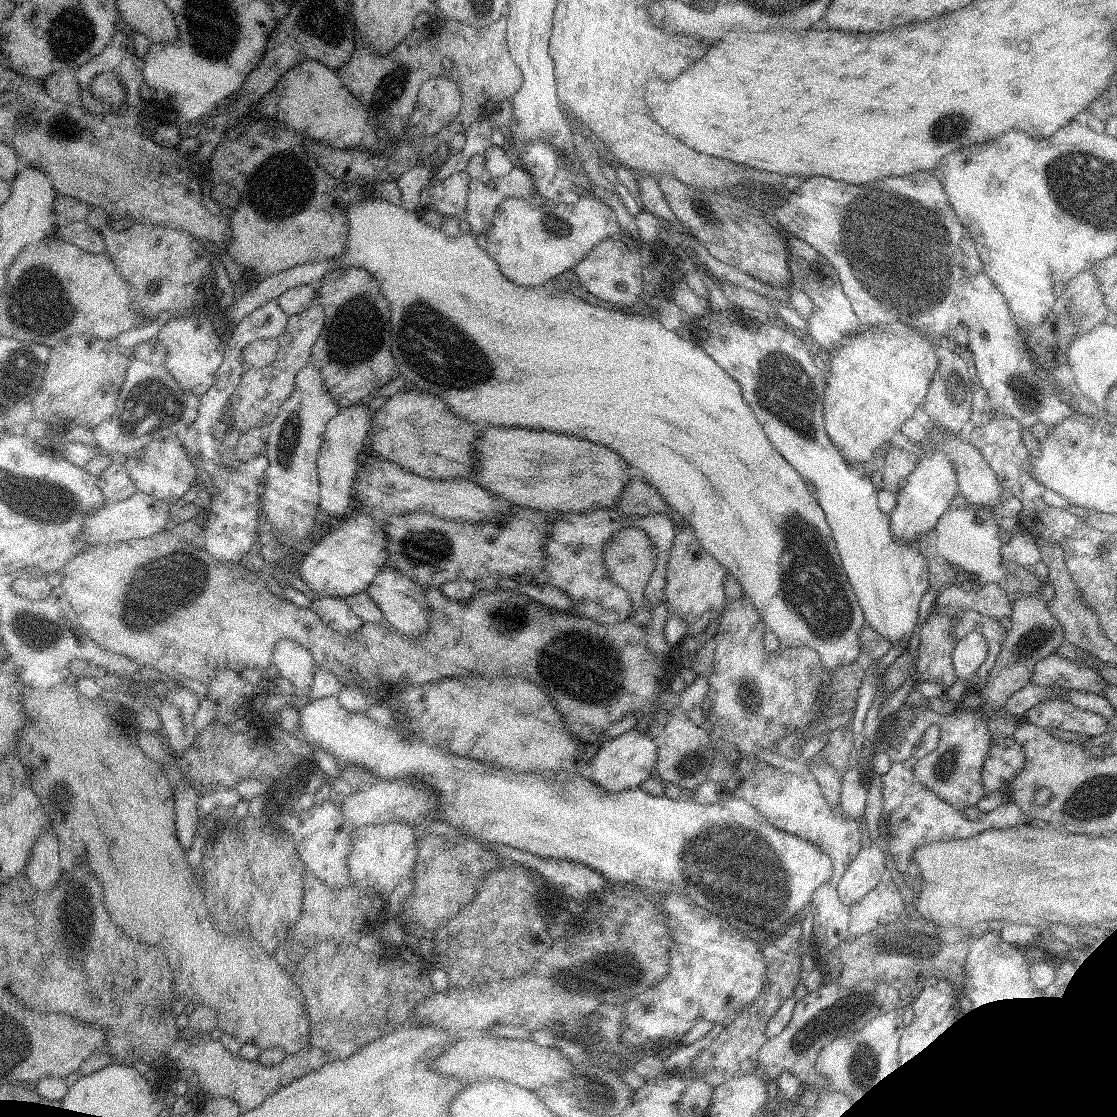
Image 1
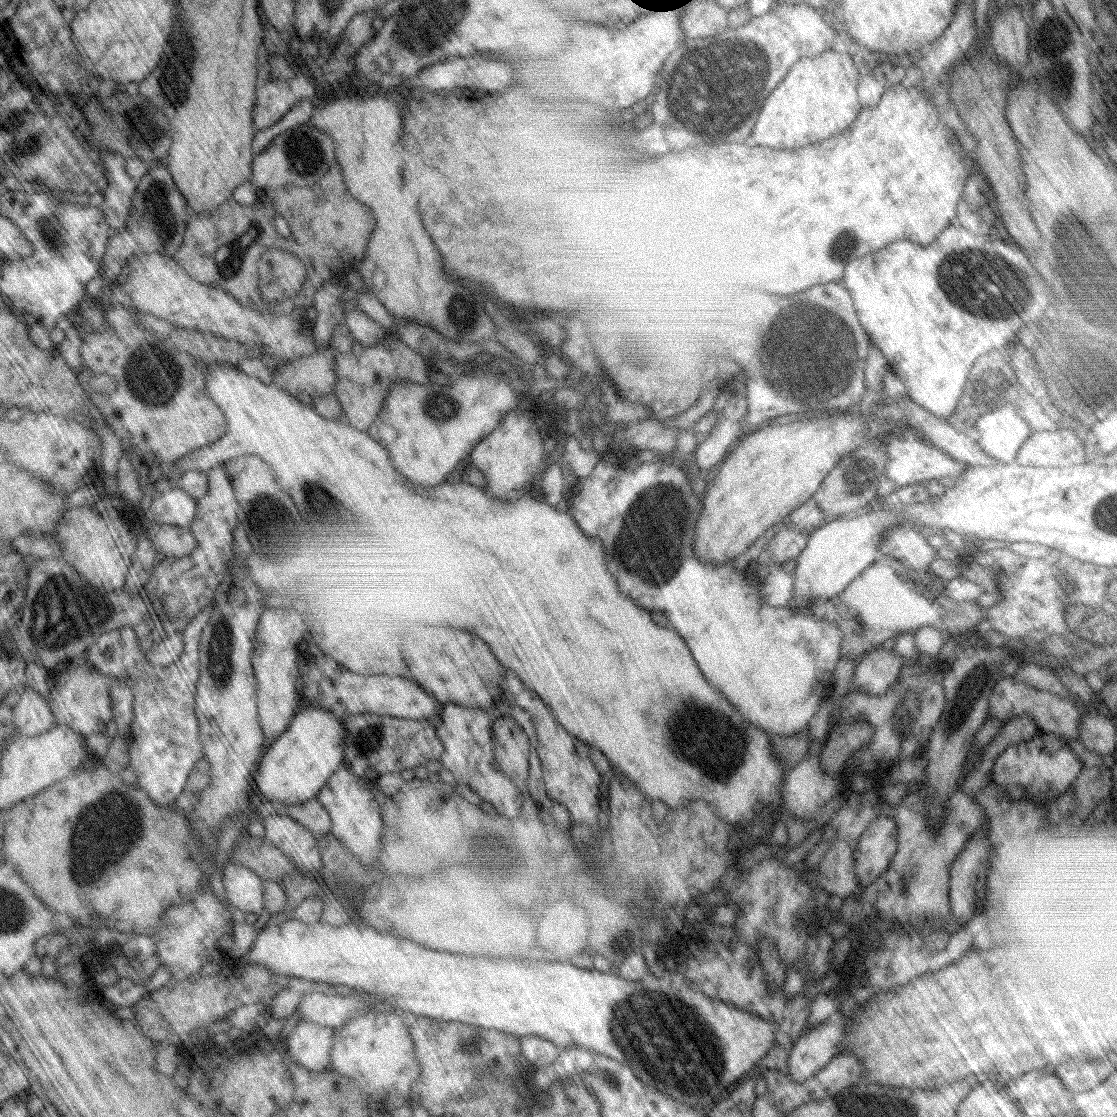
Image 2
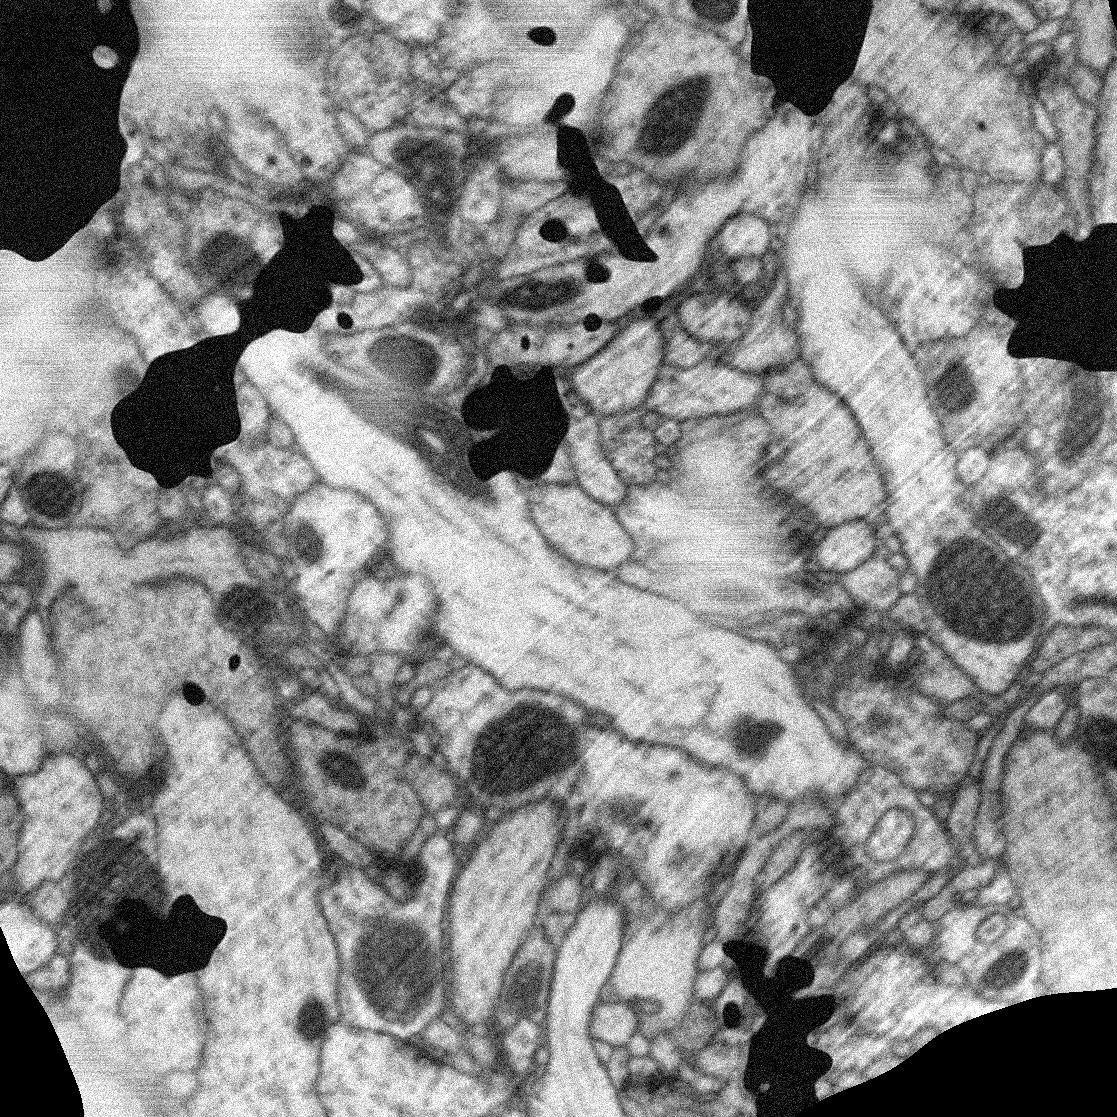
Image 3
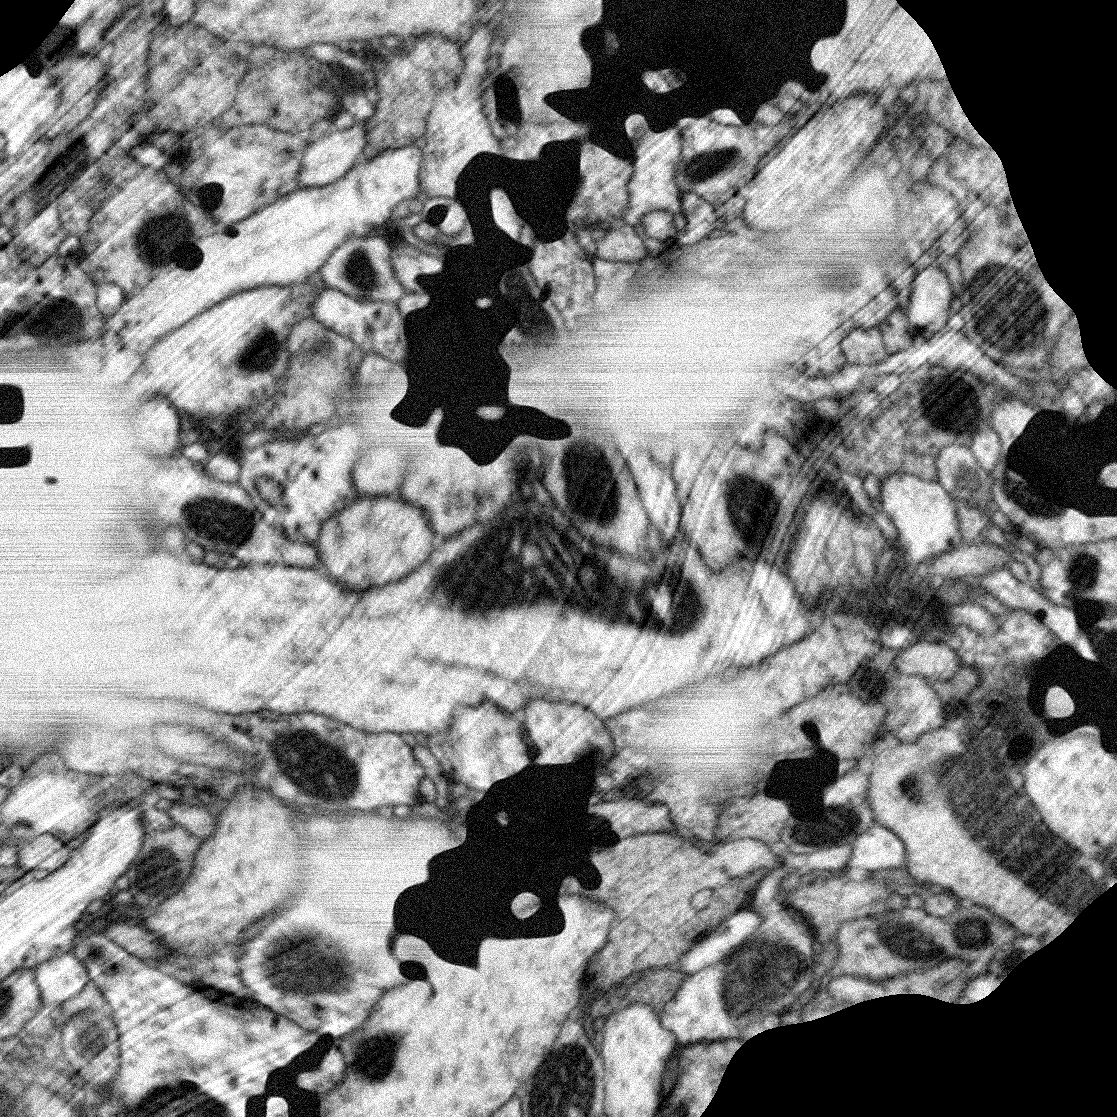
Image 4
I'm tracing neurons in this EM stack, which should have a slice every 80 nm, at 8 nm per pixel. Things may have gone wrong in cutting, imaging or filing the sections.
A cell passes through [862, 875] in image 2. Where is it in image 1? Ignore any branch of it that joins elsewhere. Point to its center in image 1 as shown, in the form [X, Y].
[910, 817]

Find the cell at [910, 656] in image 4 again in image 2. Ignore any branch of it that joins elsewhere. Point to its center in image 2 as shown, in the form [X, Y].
[123, 185]

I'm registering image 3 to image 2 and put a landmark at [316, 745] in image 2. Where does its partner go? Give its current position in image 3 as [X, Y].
[616, 374]

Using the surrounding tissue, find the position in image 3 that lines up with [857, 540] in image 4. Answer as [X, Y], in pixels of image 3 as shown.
[150, 207]

